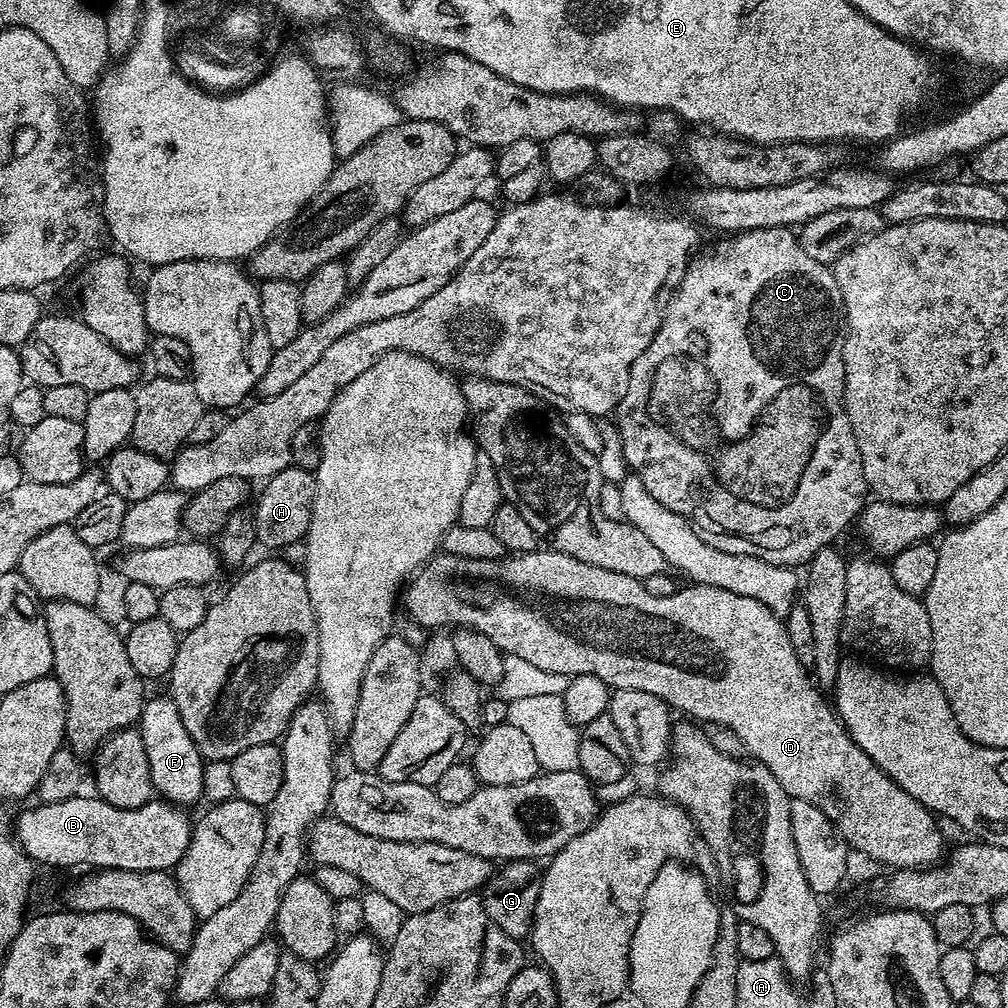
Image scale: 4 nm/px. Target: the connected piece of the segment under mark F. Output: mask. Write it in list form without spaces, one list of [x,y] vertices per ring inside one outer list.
[[[171,695],[145,699],[144,709],[140,712],[138,731],[145,744],[146,757],[150,766],[150,778],[153,789],[168,803],[177,806],[189,806],[204,795],[205,759],[201,756],[194,738],[190,738],[178,714],[178,706]]]

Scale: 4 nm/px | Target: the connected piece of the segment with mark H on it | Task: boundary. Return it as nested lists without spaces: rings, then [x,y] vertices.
[[[293,466],[263,481],[261,488],[264,489],[256,500],[256,508],[254,507],[257,545],[261,549],[288,548],[296,543],[299,545],[310,530],[310,518],[316,497],[315,475],[304,468]]]

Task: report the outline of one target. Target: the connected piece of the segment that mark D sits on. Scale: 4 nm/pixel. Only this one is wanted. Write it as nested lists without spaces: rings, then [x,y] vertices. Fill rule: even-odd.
[[[537,550],[535,552],[521,552],[519,554],[509,555],[507,558],[501,558],[499,560],[479,560],[478,558],[458,558],[457,556],[449,556],[447,554],[437,554],[412,577],[410,583],[407,585],[406,591],[402,596],[402,608],[412,615],[411,623],[419,626],[425,630],[431,630],[431,628],[444,628],[447,624],[456,624],[457,629],[460,630],[475,630],[481,632],[486,638],[490,638],[490,642],[494,642],[494,646],[498,646],[500,651],[510,655],[523,658],[524,661],[530,662],[534,666],[538,666],[538,670],[550,670],[550,674],[562,674],[569,678],[578,675],[593,675],[595,678],[600,678],[602,682],[608,684],[612,690],[618,688],[629,688],[630,690],[646,690],[646,694],[654,694],[658,699],[664,701],[668,705],[669,709],[675,710],[677,713],[685,712],[685,717],[691,718],[696,722],[722,722],[722,726],[730,726],[730,730],[734,730],[734,734],[738,734],[738,738],[742,738],[744,743],[745,753],[750,754],[751,759],[758,764],[765,764],[770,770],[770,774],[774,774],[774,778],[778,778],[778,782],[782,786],[782,790],[786,790],[786,794],[793,800],[801,800],[802,802],[814,802],[814,806],[818,806],[818,810],[822,810],[822,814],[826,814],[826,818],[830,818],[830,822],[834,822],[834,826],[840,831],[841,838],[844,839],[845,844],[849,849],[855,850],[856,848],[860,852],[865,852],[872,860],[877,860],[880,864],[889,864],[889,869],[925,869],[930,868],[933,865],[941,863],[942,857],[945,855],[946,837],[940,830],[937,817],[934,813],[922,804],[911,797],[906,790],[899,787],[895,781],[890,779],[879,767],[859,748],[858,745],[851,739],[847,729],[840,721],[840,717],[834,711],[833,705],[826,699],[824,701],[825,693],[821,691],[819,687],[814,683],[813,677],[810,675],[809,669],[802,666],[802,662],[798,662],[798,654],[794,654],[794,646],[790,646],[790,634],[786,634],[786,626],[783,619],[779,616],[775,616],[771,610],[767,608],[762,602],[758,602],[754,598],[746,598],[746,594],[734,594],[730,590],[722,590],[718,586],[710,586],[709,584],[697,584],[695,582],[689,583],[689,588],[681,587],[674,594],[670,594],[666,598],[658,598],[655,594],[650,594],[644,589],[641,581],[630,578],[626,574],[614,574],[614,570],[602,570],[602,566],[590,566],[586,562],[578,562],[578,558],[570,558],[566,554],[557,552],[555,550]]]

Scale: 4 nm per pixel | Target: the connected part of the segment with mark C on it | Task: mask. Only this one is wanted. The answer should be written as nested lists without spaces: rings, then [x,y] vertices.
[[[758,228],[749,232],[737,232],[731,238],[724,238],[724,241],[717,246],[713,252],[708,252],[705,256],[697,255],[695,259],[689,263],[684,270],[684,275],[679,277],[676,293],[672,296],[672,301],[668,304],[668,309],[663,309],[660,325],[654,334],[654,338],[650,342],[650,346],[646,346],[646,350],[642,350],[642,354],[638,354],[638,362],[634,362],[634,366],[630,370],[630,382],[626,386],[626,394],[622,398],[620,407],[614,413],[616,419],[616,428],[620,431],[618,442],[624,451],[624,461],[628,463],[629,469],[640,479],[642,486],[646,486],[646,490],[654,498],[658,498],[658,502],[662,502],[662,506],[666,506],[666,510],[674,510],[674,514],[683,516],[689,524],[695,526],[706,537],[710,546],[714,546],[718,550],[726,550],[726,554],[742,554],[743,556],[757,556],[771,564],[783,564],[785,566],[797,566],[796,564],[804,564],[808,560],[808,569],[805,570],[804,576],[802,572],[802,603],[804,609],[810,614],[810,626],[814,626],[814,654],[816,655],[816,666],[814,669],[814,680],[821,689],[828,690],[833,687],[836,676],[836,668],[842,659],[842,645],[840,642],[840,623],[842,622],[842,614],[846,610],[846,570],[849,561],[844,560],[844,556],[836,548],[824,548],[831,540],[836,540],[848,528],[848,523],[855,521],[860,515],[866,503],[866,493],[868,492],[868,483],[864,480],[864,471],[862,470],[862,454],[858,454],[858,442],[854,438],[854,430],[850,426],[850,418],[844,409],[844,334],[846,325],[844,322],[844,303],[842,302],[842,294],[838,290],[838,282],[836,276],[832,272],[829,265],[822,262],[814,262],[814,258],[810,258],[810,254],[806,254],[806,250],[802,250],[800,241],[795,231],[783,228]]]

